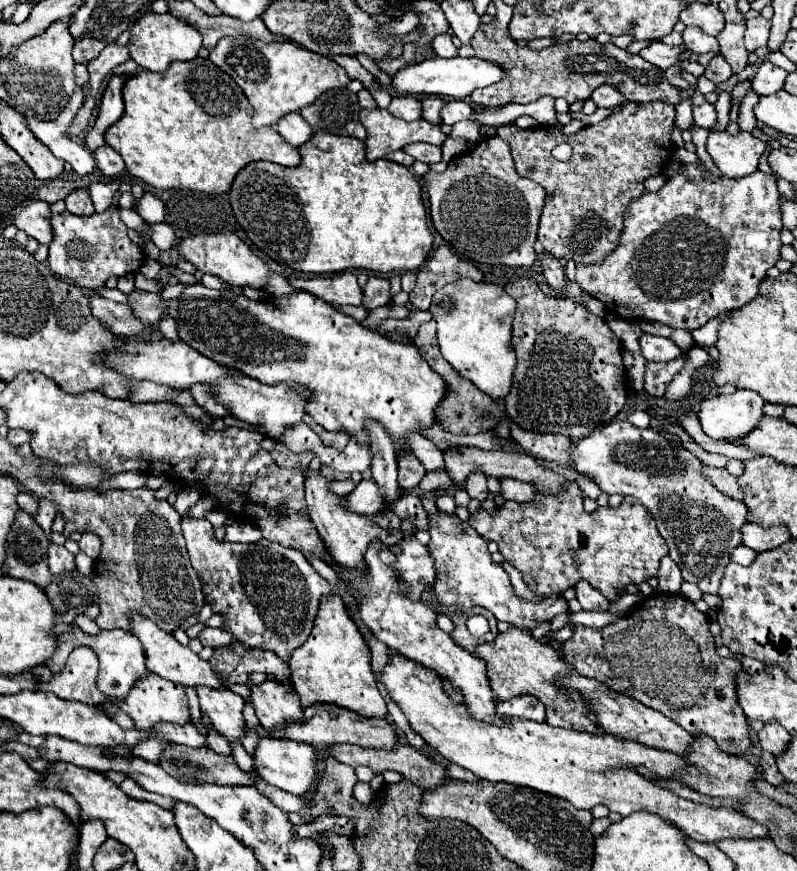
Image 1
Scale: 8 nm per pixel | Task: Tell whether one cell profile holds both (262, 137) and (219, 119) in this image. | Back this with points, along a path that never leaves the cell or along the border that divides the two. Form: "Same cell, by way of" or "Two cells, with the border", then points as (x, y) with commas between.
Same cell, by way of (238, 132)

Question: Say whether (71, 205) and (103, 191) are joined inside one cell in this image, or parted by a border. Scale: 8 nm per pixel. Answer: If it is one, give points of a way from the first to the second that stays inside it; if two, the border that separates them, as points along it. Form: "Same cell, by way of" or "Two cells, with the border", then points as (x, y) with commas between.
Two cells, with the border (86, 186), (88, 192), (90, 193), (95, 208), (95, 213)

